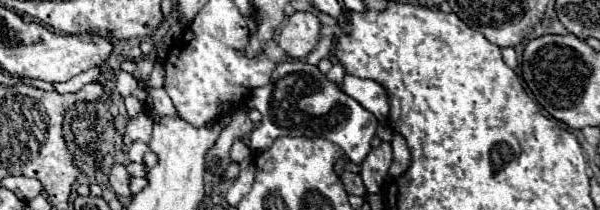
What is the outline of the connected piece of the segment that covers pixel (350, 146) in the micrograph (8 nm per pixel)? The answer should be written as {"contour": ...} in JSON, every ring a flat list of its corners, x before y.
{"contour":[[280,63,274,73,270,75,268,85,252,89,248,97,248,107,256,107,262,113,262,121,258,127,250,133,250,149,252,151,264,151,272,145,276,137,282,135,308,135,314,131,314,135,330,139,336,143,344,155,360,165,368,151,370,151,370,139,376,135,376,117,366,111,358,101,344,95,336,83,330,83,326,75,318,71,318,67,308,63]]}

